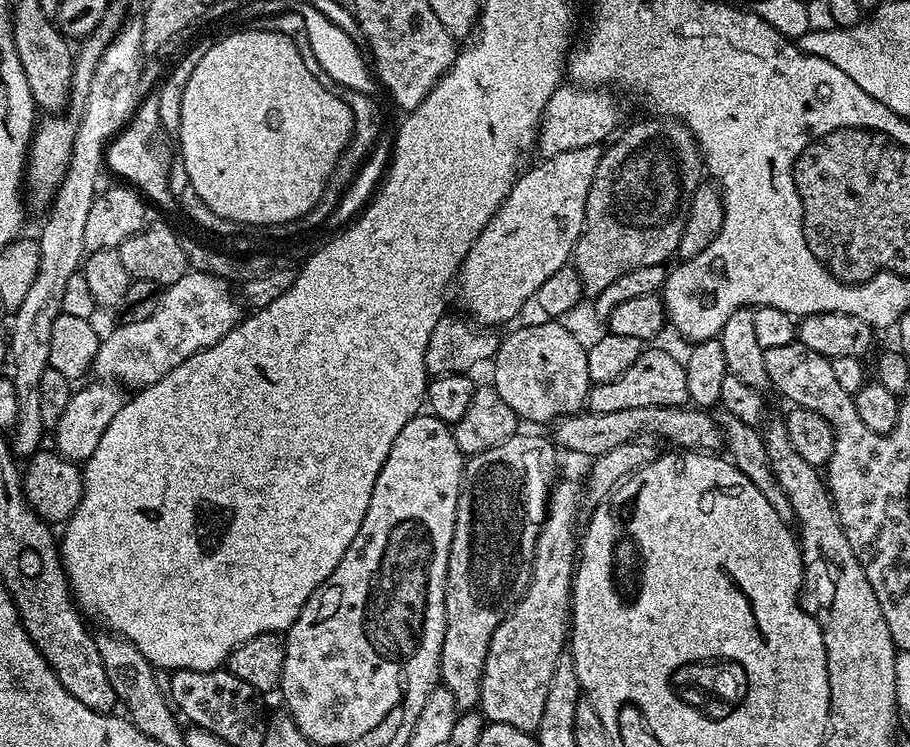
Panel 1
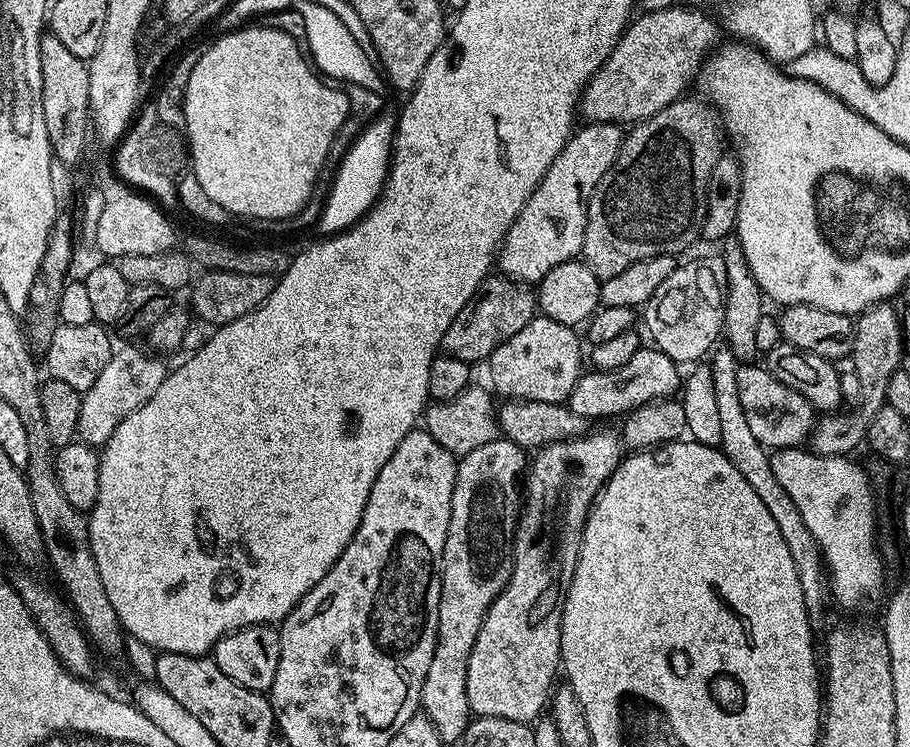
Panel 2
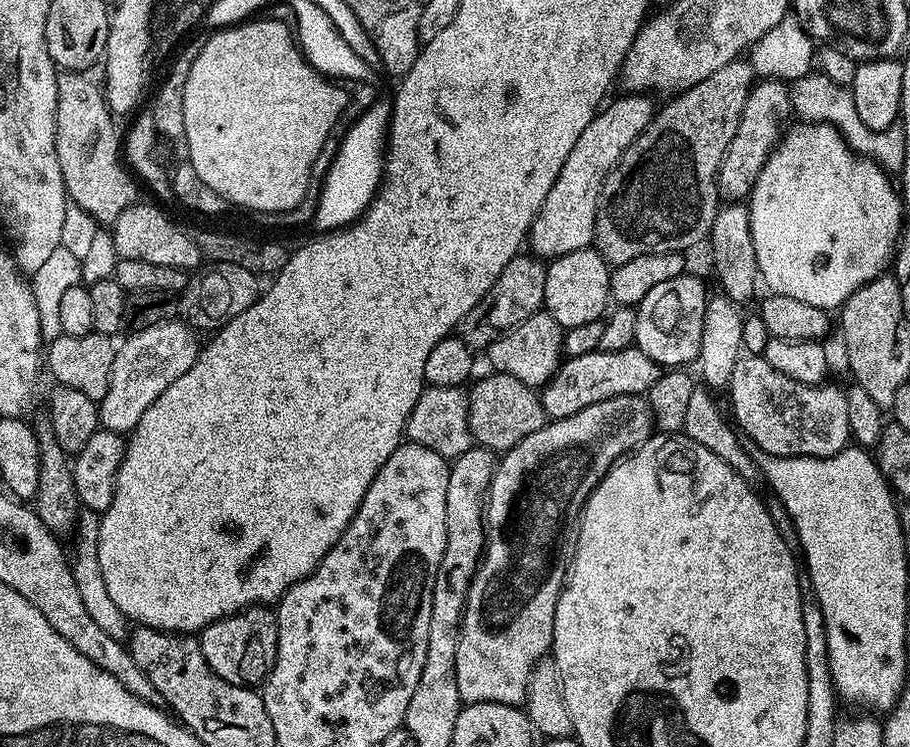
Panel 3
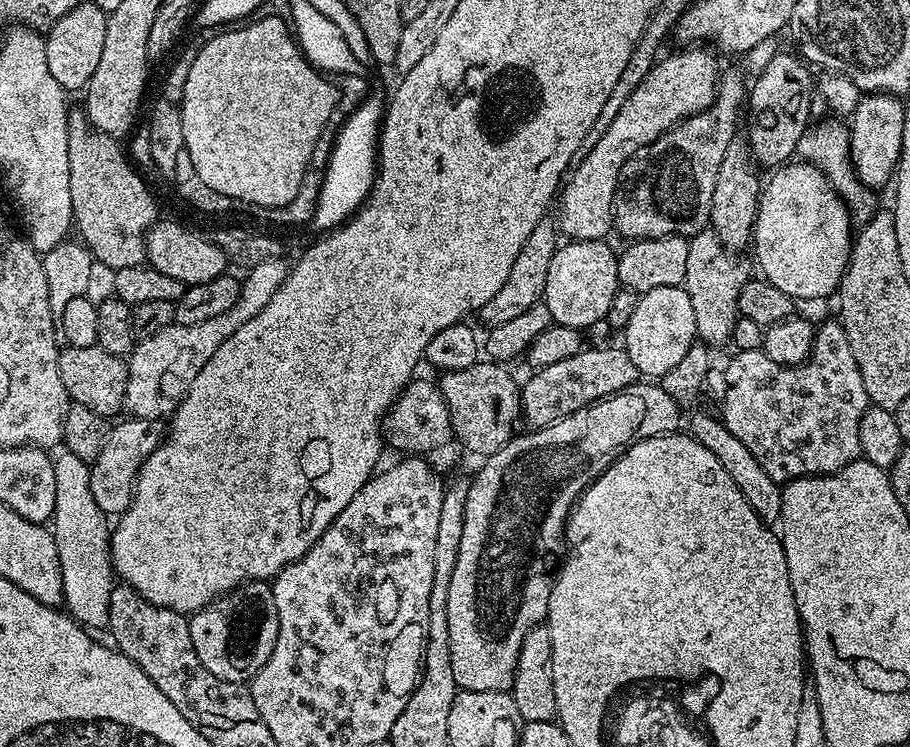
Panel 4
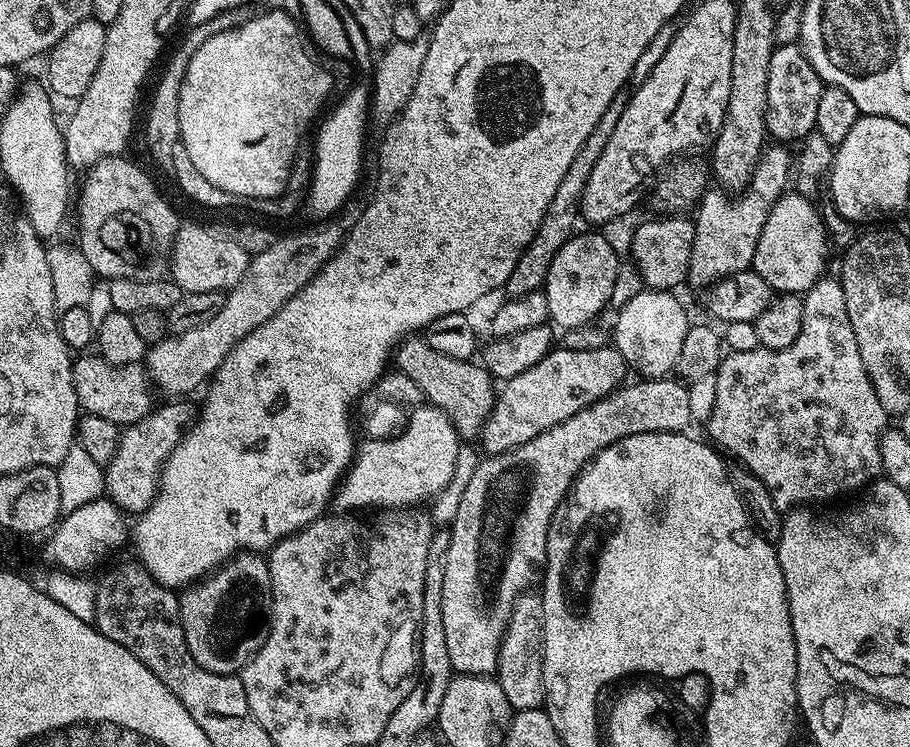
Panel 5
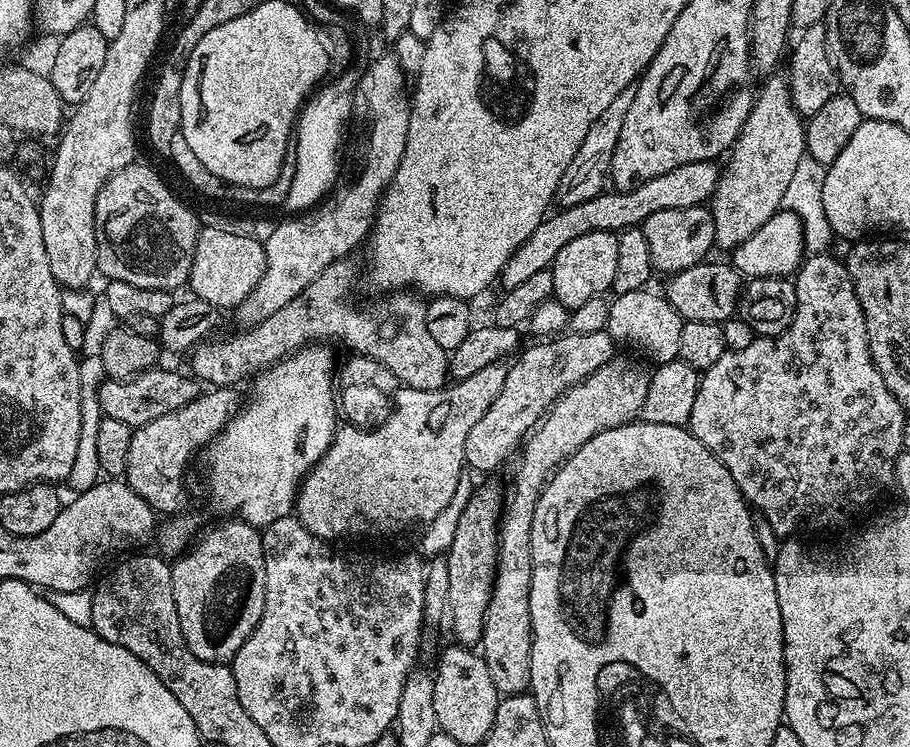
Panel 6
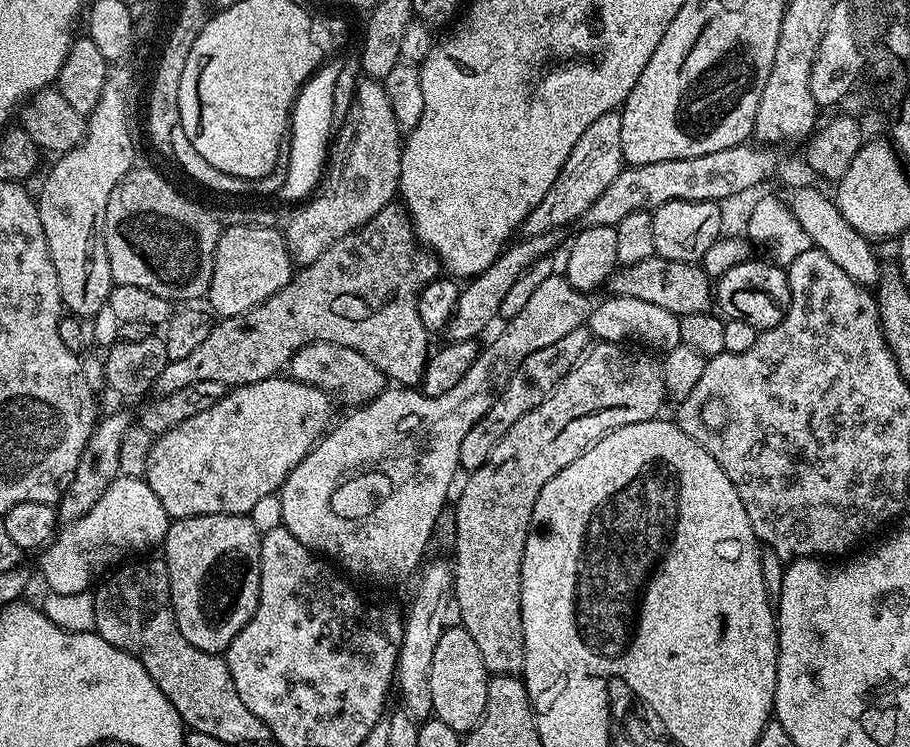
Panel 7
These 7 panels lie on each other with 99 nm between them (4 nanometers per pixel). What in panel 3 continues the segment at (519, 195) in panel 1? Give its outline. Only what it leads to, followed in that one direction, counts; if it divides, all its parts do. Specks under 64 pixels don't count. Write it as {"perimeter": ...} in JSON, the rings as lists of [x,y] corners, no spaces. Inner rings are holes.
{"perimeter":[[[623,95],[613,104],[605,103],[590,126],[578,134],[578,142],[574,142],[574,150],[570,150],[566,166],[562,166],[554,186],[550,186],[550,194],[546,194],[546,202],[542,202],[542,210],[538,210],[527,238],[530,248],[532,244],[531,251],[537,257],[555,258],[574,250],[593,247],[598,198],[604,180],[623,158],[625,150],[634,143],[637,136],[643,134],[654,115],[651,95]]]}

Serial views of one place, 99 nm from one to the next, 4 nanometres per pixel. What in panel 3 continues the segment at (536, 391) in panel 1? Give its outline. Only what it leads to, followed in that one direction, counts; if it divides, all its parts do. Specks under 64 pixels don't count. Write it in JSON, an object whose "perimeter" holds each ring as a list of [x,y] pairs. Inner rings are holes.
{"perimeter":[[[541,310],[526,318],[517,328],[499,336],[494,343],[488,345],[486,355],[495,371],[510,374],[518,378],[518,382],[539,389],[547,384],[548,379],[562,363],[565,331],[566,329],[548,311]]]}

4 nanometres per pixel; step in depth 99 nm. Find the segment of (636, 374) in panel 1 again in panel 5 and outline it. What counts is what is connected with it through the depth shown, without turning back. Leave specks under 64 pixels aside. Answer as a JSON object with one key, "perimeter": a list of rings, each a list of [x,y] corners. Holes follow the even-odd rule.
{"perimeter":[[[556,346],[552,351],[556,356],[548,352],[546,358],[542,358],[544,364],[538,362],[535,366],[530,366],[532,372],[528,369],[522,370],[524,376],[514,374],[509,380],[503,381],[502,386],[508,389],[508,392],[503,388],[499,389],[496,401],[500,408],[493,406],[496,416],[491,413],[488,415],[492,420],[492,424],[486,424],[488,440],[478,440],[480,448],[488,444],[484,452],[492,448],[488,456],[502,454],[500,448],[510,451],[508,444],[513,444],[517,448],[522,446],[520,440],[526,443],[530,442],[530,438],[538,438],[538,434],[558,426],[558,422],[566,422],[566,418],[578,414],[578,410],[598,402],[625,383],[626,365],[622,354],[615,346],[612,346],[609,352],[600,352],[596,346]]]}

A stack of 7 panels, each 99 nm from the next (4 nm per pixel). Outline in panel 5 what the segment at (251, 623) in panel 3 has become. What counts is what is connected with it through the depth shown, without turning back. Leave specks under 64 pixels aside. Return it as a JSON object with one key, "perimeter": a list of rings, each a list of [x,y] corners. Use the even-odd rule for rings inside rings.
{"perimeter":[[[260,554],[233,556],[223,567],[213,571],[207,578],[201,579],[195,586],[189,587],[180,596],[180,625],[186,638],[186,646],[194,658],[194,662],[198,662],[198,666],[202,666],[206,670],[223,676],[239,673],[240,669],[246,667],[256,657],[258,650],[262,650],[262,646],[266,642],[271,621],[270,570],[267,559]]]}

